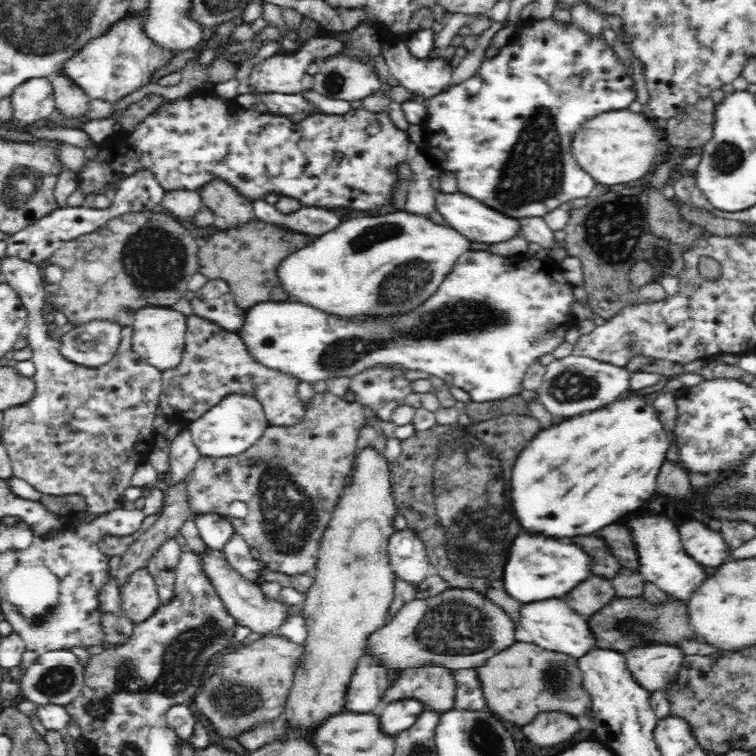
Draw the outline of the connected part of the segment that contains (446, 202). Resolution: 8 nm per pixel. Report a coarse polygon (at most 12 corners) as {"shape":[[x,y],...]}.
{"shape":[[438,191],[436,210],[472,242],[522,236],[518,218]]}

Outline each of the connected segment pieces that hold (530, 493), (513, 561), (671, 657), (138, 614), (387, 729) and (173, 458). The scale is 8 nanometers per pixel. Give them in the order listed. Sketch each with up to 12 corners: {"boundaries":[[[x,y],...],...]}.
{"boundaries":[[[634,396],[542,430],[510,506],[546,538],[656,490],[668,440]],[[512,540],[504,590],[518,602],[564,596],[591,574],[578,546]],[[638,642],[622,653],[650,692],[668,690],[684,656],[677,645]],[[136,569],[121,586],[119,608],[134,623],[161,604],[153,578]],[[396,700],[377,710],[381,734],[396,736],[420,712],[416,700]],[[182,428],[166,450],[173,483],[187,480],[201,453]]]}

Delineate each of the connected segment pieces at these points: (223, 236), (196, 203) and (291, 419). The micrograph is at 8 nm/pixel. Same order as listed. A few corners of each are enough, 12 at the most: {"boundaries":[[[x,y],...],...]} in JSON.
{"boundaries":[[[255,218],[200,242],[199,272],[250,308],[284,300],[275,268],[314,238]],[[196,190],[165,192],[162,206],[187,226],[203,207]],[[191,315],[161,371],[164,415],[196,421],[254,393],[271,426],[306,415],[295,376],[254,363],[236,332]]]}

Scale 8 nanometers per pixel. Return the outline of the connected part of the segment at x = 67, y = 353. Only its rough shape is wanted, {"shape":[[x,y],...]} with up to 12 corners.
{"shape":[[104,321],[60,337],[60,356],[100,368],[117,354],[123,329]]}

